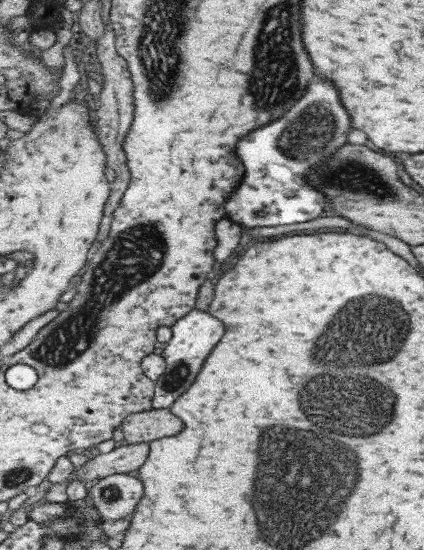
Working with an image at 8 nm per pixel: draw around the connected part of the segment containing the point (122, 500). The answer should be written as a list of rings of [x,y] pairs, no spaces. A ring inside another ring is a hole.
[[[120,472],[90,486],[90,497],[101,518],[124,519],[133,515],[146,494],[143,480]]]

